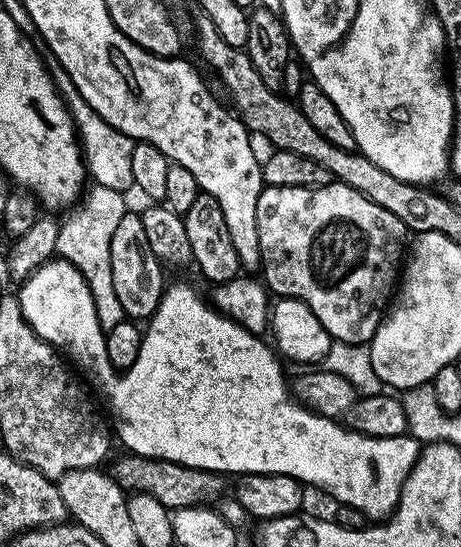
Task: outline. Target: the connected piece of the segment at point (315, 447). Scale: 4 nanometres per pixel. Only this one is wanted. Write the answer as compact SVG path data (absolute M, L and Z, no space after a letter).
M55 257L39 267L38 270L32 271L26 280L21 283L20 289L22 291L17 291L16 297L20 308L24 312L24 320L28 320L28 324L38 336L49 342L55 350L65 355L71 363L74 361L84 373L90 374L91 380L96 385L102 386L103 392L106 393L106 402L110 405L111 415L109 414L109 417L112 419L113 433L116 435L117 441L119 438L126 445L125 449L129 453L139 454L145 458L172 460L173 462L179 462L182 466L191 466L197 470L213 470L223 476L231 476L230 474L234 474L233 476L244 474L283 474L284 476L292 476L296 481L305 484L307 487L319 486L324 493L331 494L335 498L335 503L358 509L369 520L389 519L393 515L394 509L398 507L398 501L402 498L404 480L408 480L408 476L413 472L420 453L420 443L417 439L411 437L409 433L392 436L391 438L373 438L367 434L362 434L358 430L350 429L349 425L343 424L341 421L332 418L321 418L314 411L307 410L301 402L292 397L292 390L288 385L288 378L286 382L286 374L282 371L281 364L283 365L283 363L280 361L279 355L269 345L266 347L259 335L248 332L241 324L233 322L227 315L221 314L219 310L214 309L207 299L205 302L188 283L178 282L175 286L174 283L167 285L166 293L162 295L162 303L159 304L154 317L149 319L147 326L150 327L145 327L140 356L136 356L136 364L132 364L121 373L115 370L108 360L107 331L103 330L97 320L96 304L93 302L90 283L87 282L79 267L66 262L63 258Z

